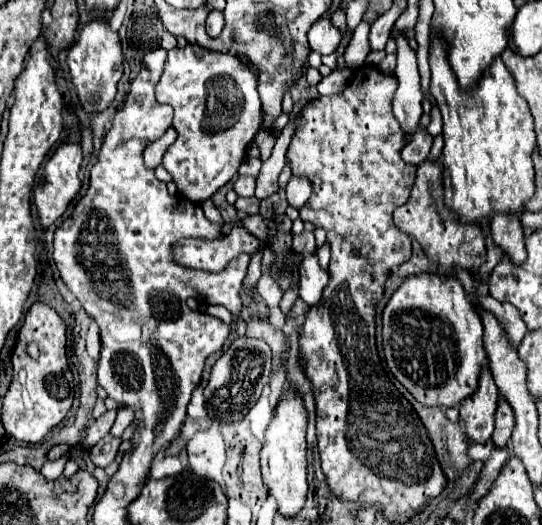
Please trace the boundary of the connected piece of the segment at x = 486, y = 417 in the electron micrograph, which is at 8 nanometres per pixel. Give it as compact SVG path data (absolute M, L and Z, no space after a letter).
M485 360L481 370L481 380L477 392L467 396L459 406L459 416L465 422L465 434L477 444L483 444L491 438L493 432L493 414L499 404L499 392L493 384L493 376L489 372L489 364Z

